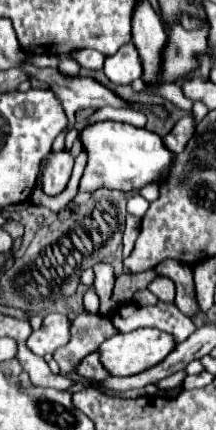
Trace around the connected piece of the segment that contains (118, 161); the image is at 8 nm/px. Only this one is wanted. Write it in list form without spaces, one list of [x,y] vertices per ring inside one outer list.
[[[102,121],[86,127],[80,133],[82,145],[88,153],[88,165],[80,179],[80,193],[96,189],[116,189],[116,191],[140,191],[148,183],[156,183],[168,173],[174,163],[174,153],[164,147],[162,137],[148,129],[138,129],[126,123]]]

